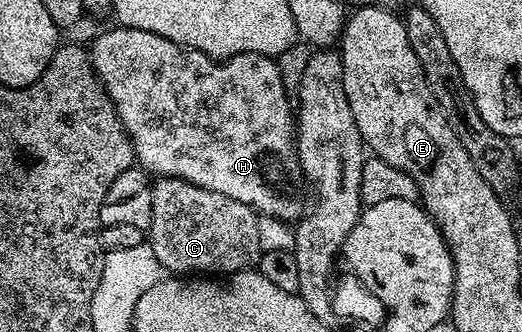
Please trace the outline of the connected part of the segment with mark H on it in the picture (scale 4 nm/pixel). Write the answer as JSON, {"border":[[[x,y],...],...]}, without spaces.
{"border":[[[117,25],[115,29],[105,29],[90,43],[92,67],[97,76],[99,76],[100,83],[104,86],[104,91],[110,96],[110,100],[120,117],[120,122],[124,125],[124,131],[130,136],[135,161],[149,175],[186,180],[198,188],[206,188],[210,192],[218,192],[230,200],[246,204],[252,207],[257,215],[266,218],[279,218],[281,222],[289,224],[303,218],[306,213],[306,202],[304,206],[304,198],[300,195],[300,186],[303,187],[305,185],[305,180],[300,161],[296,155],[294,106],[293,103],[292,106],[288,103],[289,87],[285,83],[281,63],[275,57],[266,54],[239,54],[233,58],[213,60],[202,52],[174,44],[154,32],[142,32],[141,30],[121,25]]]}

